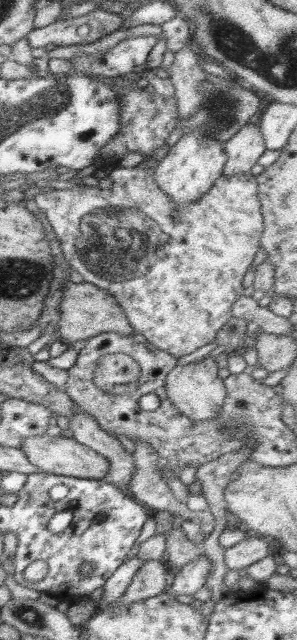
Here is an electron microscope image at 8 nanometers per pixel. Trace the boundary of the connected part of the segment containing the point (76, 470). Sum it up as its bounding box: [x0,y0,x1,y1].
[19,434,109,480]

